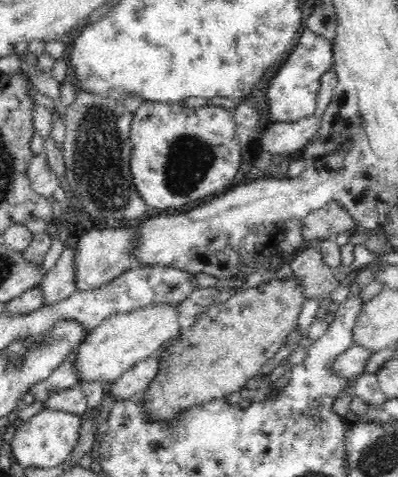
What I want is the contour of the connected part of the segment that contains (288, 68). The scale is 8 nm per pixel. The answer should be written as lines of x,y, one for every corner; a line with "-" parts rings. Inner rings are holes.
308,28
304,29
299,42
268,83
266,93
269,108
268,123
296,122
315,114
320,79
323,73
334,67
333,59
333,41
314,34

